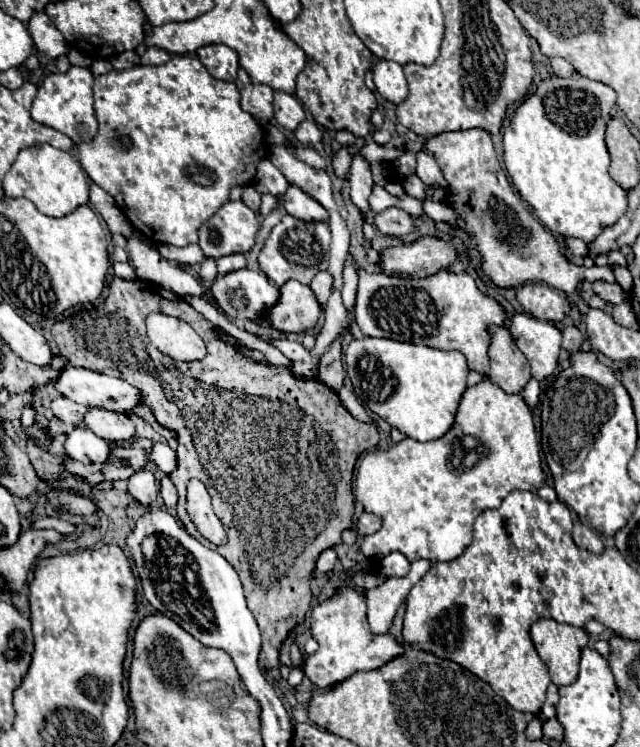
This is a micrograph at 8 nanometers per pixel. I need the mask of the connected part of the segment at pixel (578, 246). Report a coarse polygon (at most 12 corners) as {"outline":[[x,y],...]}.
{"outline":[[565,238],[565,252],[571,256],[587,256],[589,244],[579,238]]}

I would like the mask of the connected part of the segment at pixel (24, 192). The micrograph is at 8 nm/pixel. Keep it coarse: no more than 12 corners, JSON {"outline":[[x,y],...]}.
{"outline":[[49,144],[19,152],[3,180],[61,218],[89,202],[89,182],[69,152]]}

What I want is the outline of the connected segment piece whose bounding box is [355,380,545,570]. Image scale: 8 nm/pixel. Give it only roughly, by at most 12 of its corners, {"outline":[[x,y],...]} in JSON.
{"outline":[[491,380],[455,424],[361,458],[379,570],[455,560],[473,522],[543,484],[529,406]]}

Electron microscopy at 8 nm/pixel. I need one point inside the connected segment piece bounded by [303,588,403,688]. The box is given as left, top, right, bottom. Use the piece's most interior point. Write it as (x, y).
(346, 646)

